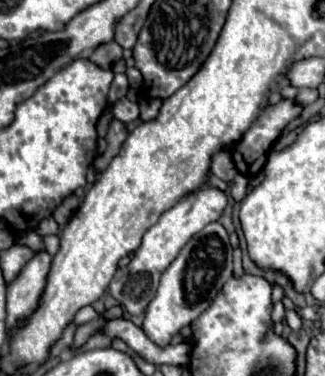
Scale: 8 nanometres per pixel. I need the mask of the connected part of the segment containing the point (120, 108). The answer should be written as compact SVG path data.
M120 99L116 105L114 105L114 117L124 121L124 123L130 123L134 119L138 119L140 115L140 109L138 109L138 103L130 101L130 99Z

